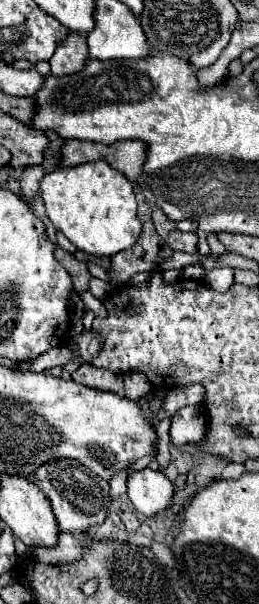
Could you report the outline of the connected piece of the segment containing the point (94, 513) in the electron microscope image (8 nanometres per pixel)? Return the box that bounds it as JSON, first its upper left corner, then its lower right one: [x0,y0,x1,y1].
[31,460,109,534]

